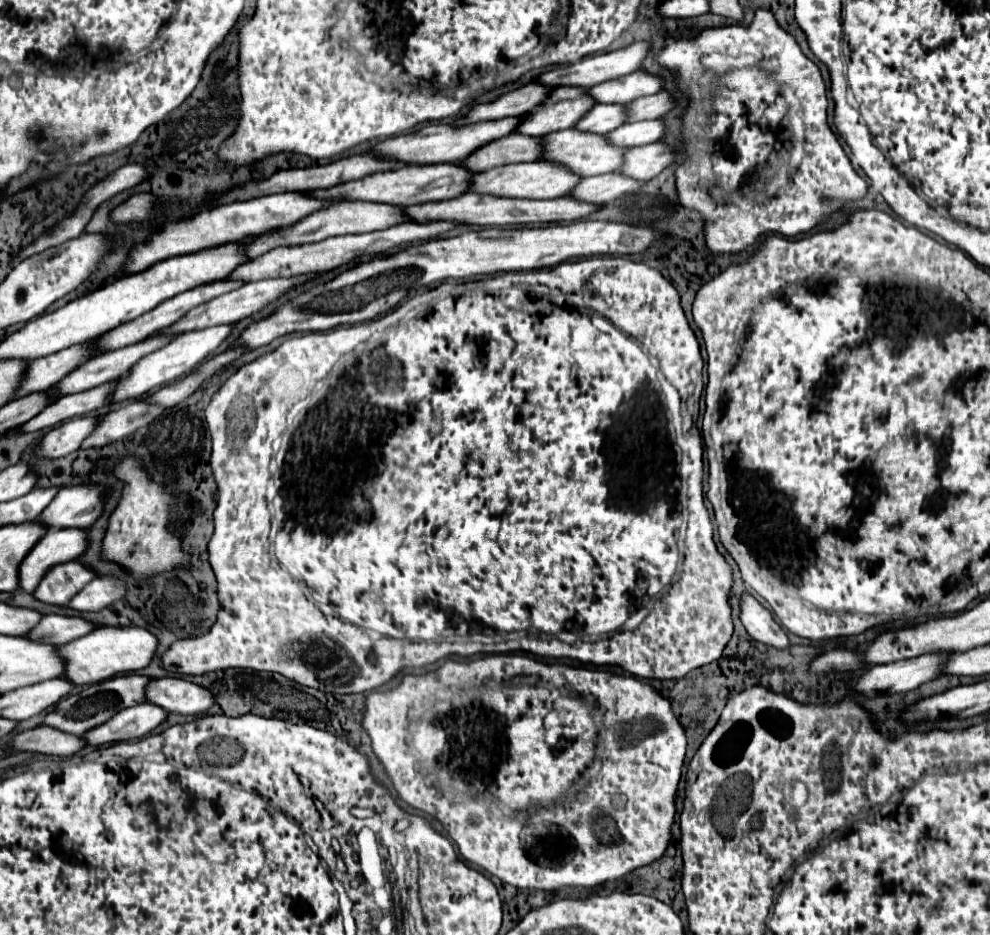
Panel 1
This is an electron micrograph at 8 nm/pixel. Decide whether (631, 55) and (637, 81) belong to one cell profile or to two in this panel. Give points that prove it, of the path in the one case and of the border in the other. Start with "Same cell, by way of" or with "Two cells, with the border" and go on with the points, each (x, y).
Two cells, with the border (585, 89), (640, 70)

